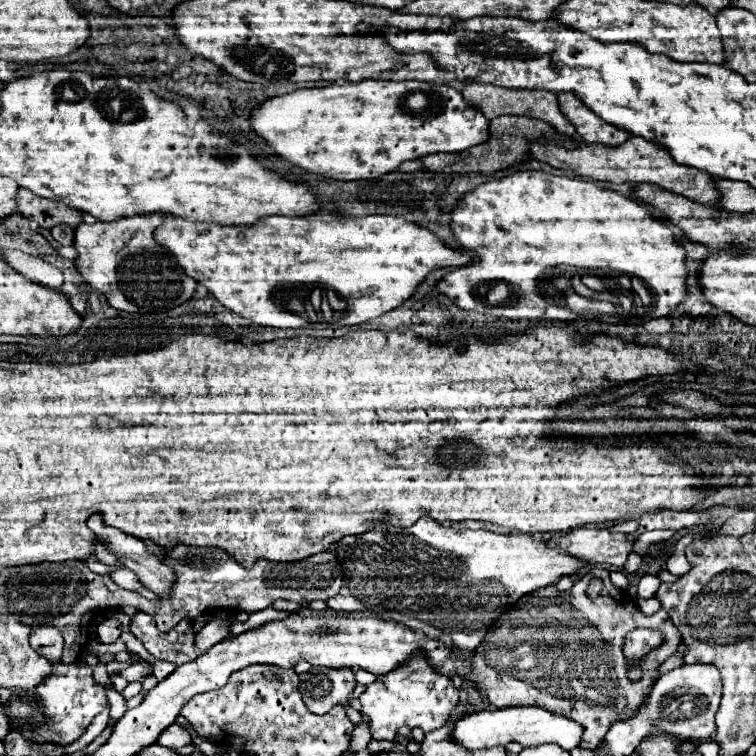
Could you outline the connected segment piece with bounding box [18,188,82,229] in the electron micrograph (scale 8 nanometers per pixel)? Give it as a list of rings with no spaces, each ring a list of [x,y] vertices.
[[[22,188],[18,190],[18,212],[28,219],[36,220],[39,227],[44,229],[52,229],[60,222],[76,228],[82,222],[78,210],[72,210],[54,200],[38,198]]]

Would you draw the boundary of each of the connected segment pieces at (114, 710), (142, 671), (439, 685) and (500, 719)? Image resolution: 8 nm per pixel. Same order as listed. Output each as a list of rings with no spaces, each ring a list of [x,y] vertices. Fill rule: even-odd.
[[[106,688],[106,698],[108,698],[108,704],[110,704],[110,718],[118,720],[124,712],[126,712],[126,706],[124,706],[124,698],[120,692],[116,692],[114,688]]]
[[[132,664],[132,666],[128,666],[128,668],[122,670],[122,676],[124,676],[128,682],[142,680],[146,674],[148,674],[148,668],[146,668],[144,664]]]
[[[416,652],[406,662],[398,664],[398,668],[378,676],[366,686],[360,696],[362,716],[370,720],[370,732],[374,740],[394,740],[402,726],[420,726],[424,732],[432,732],[448,722],[458,704],[460,692],[462,688],[454,686],[448,676],[440,674],[424,652]]]
[[[510,706],[500,710],[478,710],[472,714],[466,714],[458,722],[454,722],[452,728],[452,742],[466,750],[480,750],[480,748],[492,748],[492,746],[504,746],[508,742],[520,742],[522,746],[536,746],[536,744],[558,744],[564,750],[578,748],[582,742],[584,728],[564,716],[552,714],[544,708],[534,706]]]

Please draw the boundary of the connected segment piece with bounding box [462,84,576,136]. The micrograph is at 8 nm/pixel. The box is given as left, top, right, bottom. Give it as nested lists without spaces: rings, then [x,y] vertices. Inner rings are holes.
[[[466,84],[462,88],[462,96],[472,108],[482,112],[488,120],[502,116],[502,114],[530,116],[530,118],[538,118],[538,120],[552,124],[560,134],[566,134],[566,136],[576,134],[574,126],[558,110],[558,100],[556,100],[554,92],[548,92],[548,90],[514,90],[514,88],[502,88],[502,86],[490,86],[490,84]]]

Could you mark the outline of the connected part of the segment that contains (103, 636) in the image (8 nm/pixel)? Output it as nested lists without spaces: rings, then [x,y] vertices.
[[[106,618],[106,620],[102,620],[102,622],[98,624],[96,632],[98,632],[98,640],[100,640],[102,644],[112,644],[112,642],[116,642],[116,640],[120,638],[120,634],[122,634],[122,624],[120,624],[116,618]]]

